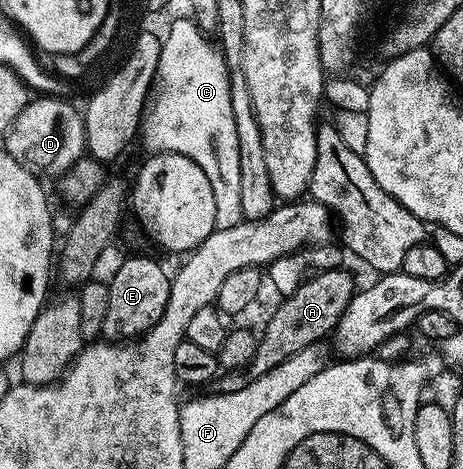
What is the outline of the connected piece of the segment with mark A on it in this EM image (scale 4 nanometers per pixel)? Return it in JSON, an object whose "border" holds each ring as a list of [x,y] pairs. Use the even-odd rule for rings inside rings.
{"border":[[[344,269],[323,271],[304,279],[300,287],[294,289],[289,295],[283,296],[272,315],[272,320],[264,327],[264,332],[259,332],[256,340],[256,352],[249,361],[246,374],[224,373],[219,376],[218,385],[220,391],[233,391],[242,389],[249,379],[262,377],[262,373],[270,373],[282,361],[286,361],[294,353],[306,349],[306,345],[314,345],[327,340],[336,330],[342,313],[350,305],[352,296],[358,290],[355,283]]]}

